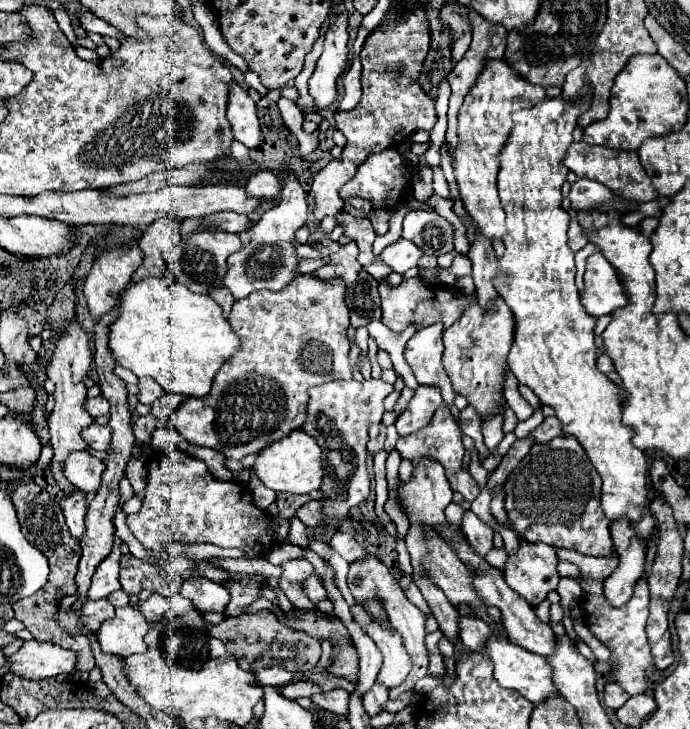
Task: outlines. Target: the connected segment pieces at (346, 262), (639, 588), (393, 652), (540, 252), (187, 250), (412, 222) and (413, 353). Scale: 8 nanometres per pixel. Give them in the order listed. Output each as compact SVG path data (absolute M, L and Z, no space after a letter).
M357 243L343 245L343 249L331 257L327 265L317 271L319 279L333 281L343 279L347 285L345 301L349 309L373 309L373 317L381 315L381 297L379 297L379 281L373 279L363 265L357 261L359 249Z
M557 547L557 559L559 561L569 561L579 567L583 578L583 597L581 597L581 607L585 611L585 625L589 631L611 649L611 659L617 661L617 667L613 669L617 683L629 693L629 695L639 695L647 689L647 679L653 673L653 659L649 651L649 643L645 637L645 621L649 615L650 593L647 589L647 583L641 579L635 585L635 593L629 603L623 607L615 609L611 607L605 597L603 597L603 579L609 577L615 567L617 567L617 555L611 557L593 557L582 555L573 551L573 549L563 549Z
M369 601L367 611L371 615L371 625L367 627L367 635L377 643L379 651L383 653L383 667L379 671L377 681L381 685L385 685L387 689L393 689L393 687L401 685L405 681L405 677L409 675L411 659L409 659L399 635L377 625L375 619L385 619L385 613L383 613L383 607L379 605L379 601Z
M561 97L545 99L541 105L531 109L521 109L513 113L513 129L507 145L501 151L501 165L497 175L497 189L501 197L501 207L507 215L505 221L505 255L499 259L499 277L495 279L495 289L515 319L513 345L507 355L507 363L519 383L531 387L543 405L551 405L555 415L563 423L563 431L577 437L581 447L587 451L593 467L603 479L601 487L601 507L611 521L627 519L641 541L649 541L655 529L655 519L649 509L649 487L647 475L649 465L643 451L639 451L631 439L635 431L623 425L623 401L627 393L609 381L595 365L597 345L595 345L595 323L597 319L583 313L579 301L579 291L575 287L575 253L567 245L569 213L561 209L561 187L567 181L569 169L563 165L569 145L573 143L573 129L577 127L577 117L587 109L589 103L571 107Z
M207 229L203 233L195 231L187 241L181 241L171 251L167 251L165 261L167 261L171 275L179 283L187 285L195 293L209 293L211 289L225 287L223 277L227 273L227 257L239 249L241 249L239 235L231 235L219 229Z
M409 211L403 219L403 237L427 255L443 255L453 249L453 225L435 211Z
M441 323L429 325L429 327L421 329L419 333L415 333L405 347L405 359L411 365L419 385L437 387L441 391L443 401L447 405L453 405L453 399L457 393L453 391L451 379L447 377L447 373L443 369L441 333L443 333Z

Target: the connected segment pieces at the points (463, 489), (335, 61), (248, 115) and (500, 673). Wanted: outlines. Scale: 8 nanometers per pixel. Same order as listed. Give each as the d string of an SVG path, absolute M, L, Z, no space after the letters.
M439 407L439 409L435 411L431 423L429 423L425 429L421 429L419 433L411 433L411 435L407 435L407 437L399 437L395 449L401 453L401 459L407 459L407 461L411 461L411 463L417 461L417 459L423 459L423 457L441 463L441 465L445 467L447 479L449 479L449 483L451 483L451 489L453 489L453 491L459 491L459 493L465 497L465 501L477 499L477 495L479 495L481 489L479 489L477 481L471 477L471 473L463 467L465 447L463 447L463 443L461 443L461 431L459 431L455 419L453 419L453 415L451 415L451 411L449 411L447 407Z
M345 5L337 7L337 15L331 17L331 29L325 33L325 47L323 47L323 55L317 61L315 73L309 79L309 95L315 101L315 113L321 115L321 111L325 111L335 99L337 99L337 79L339 75L345 71L345 63L347 63L347 11Z
M235 81L231 83L229 105L227 105L227 119L231 123L233 135L239 143L249 149L257 149L261 143L261 127L255 113L255 103Z
M493 635L487 643L487 649L491 653L491 661L495 665L495 679L501 687L519 691L525 699L529 699L533 705L539 705L551 697L561 697L561 693L555 689L553 677L551 677L551 665L547 665L547 659L541 655L535 655L531 651L521 649L519 645L513 645L511 641Z

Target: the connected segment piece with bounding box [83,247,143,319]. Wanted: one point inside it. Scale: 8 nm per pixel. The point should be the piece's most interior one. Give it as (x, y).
(112, 271)

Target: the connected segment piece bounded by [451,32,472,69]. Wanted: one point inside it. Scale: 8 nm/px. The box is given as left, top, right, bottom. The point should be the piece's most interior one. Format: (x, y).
(459, 48)

